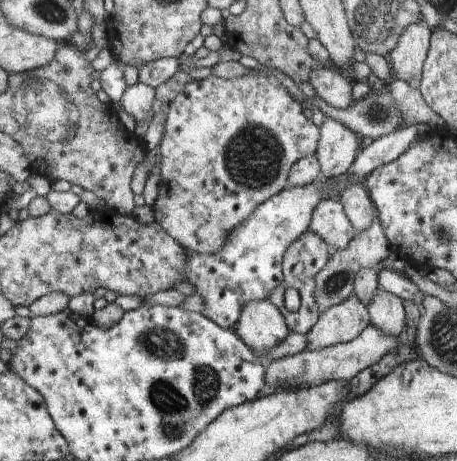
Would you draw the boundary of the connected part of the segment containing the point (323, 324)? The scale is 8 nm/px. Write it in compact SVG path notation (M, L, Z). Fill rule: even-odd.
M355 294L339 306L334 306L320 315L318 323L307 334L308 347L305 350L319 350L356 339L369 325L369 313Z

